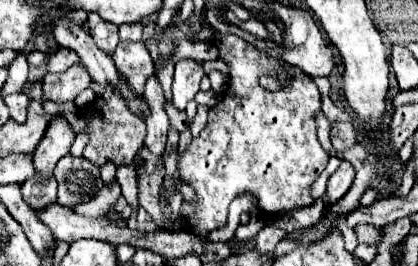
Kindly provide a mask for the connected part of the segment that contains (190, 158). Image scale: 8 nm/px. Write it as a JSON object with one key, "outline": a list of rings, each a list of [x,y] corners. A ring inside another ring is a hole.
{"outline":[[[212,30],[212,36],[214,44],[220,48],[220,60],[224,60],[230,68],[230,86],[224,98],[214,108],[210,108],[206,128],[200,132],[198,138],[192,138],[188,148],[178,158],[180,180],[192,186],[198,196],[198,206],[192,210],[192,214],[182,214],[182,218],[186,220],[186,230],[200,236],[216,228],[222,228],[228,218],[230,202],[244,192],[254,194],[260,202],[260,210],[266,214],[278,214],[284,210],[312,206],[316,198],[312,198],[310,188],[330,160],[330,154],[320,146],[316,136],[314,114],[320,110],[320,92],[312,78],[302,74],[302,70],[298,68],[284,66],[280,60],[274,60],[270,54],[260,52],[258,48],[250,46],[238,36],[220,36],[216,30]],[[274,68],[284,68],[292,72],[294,80],[282,82],[286,88],[270,94],[258,84],[258,76],[272,74]]]}

